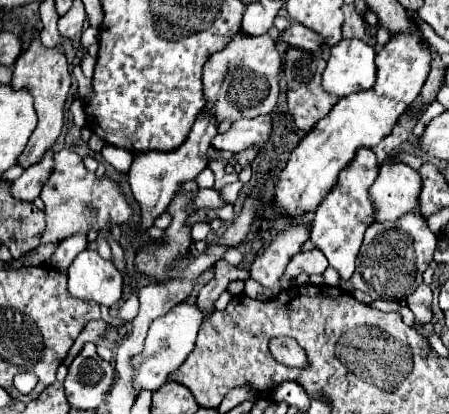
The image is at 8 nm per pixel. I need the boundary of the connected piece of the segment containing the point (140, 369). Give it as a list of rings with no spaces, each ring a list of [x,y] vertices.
[[[178,303],[166,315],[154,319],[148,329],[144,351],[138,357],[134,357],[134,373],[136,373],[134,385],[140,391],[144,389],[156,391],[160,385],[164,385],[168,381],[168,375],[176,371],[194,349],[194,341],[200,325],[202,325],[202,311],[198,309],[196,303]]]

